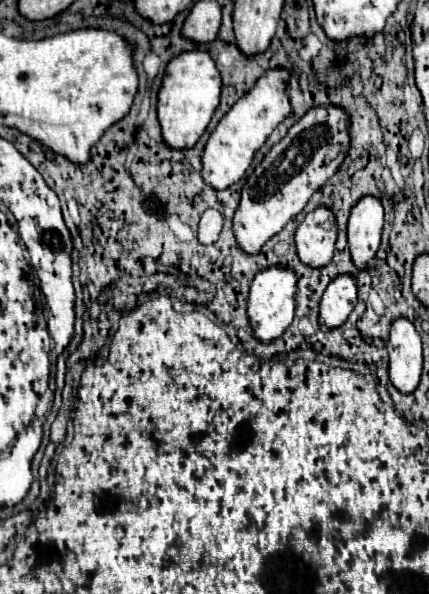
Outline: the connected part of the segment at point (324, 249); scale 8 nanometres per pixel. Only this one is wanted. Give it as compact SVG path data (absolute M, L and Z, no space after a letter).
M319 206L317 210L309 212L295 230L297 256L303 264L311 268L323 268L331 262L335 240L337 240L335 216L325 206Z

